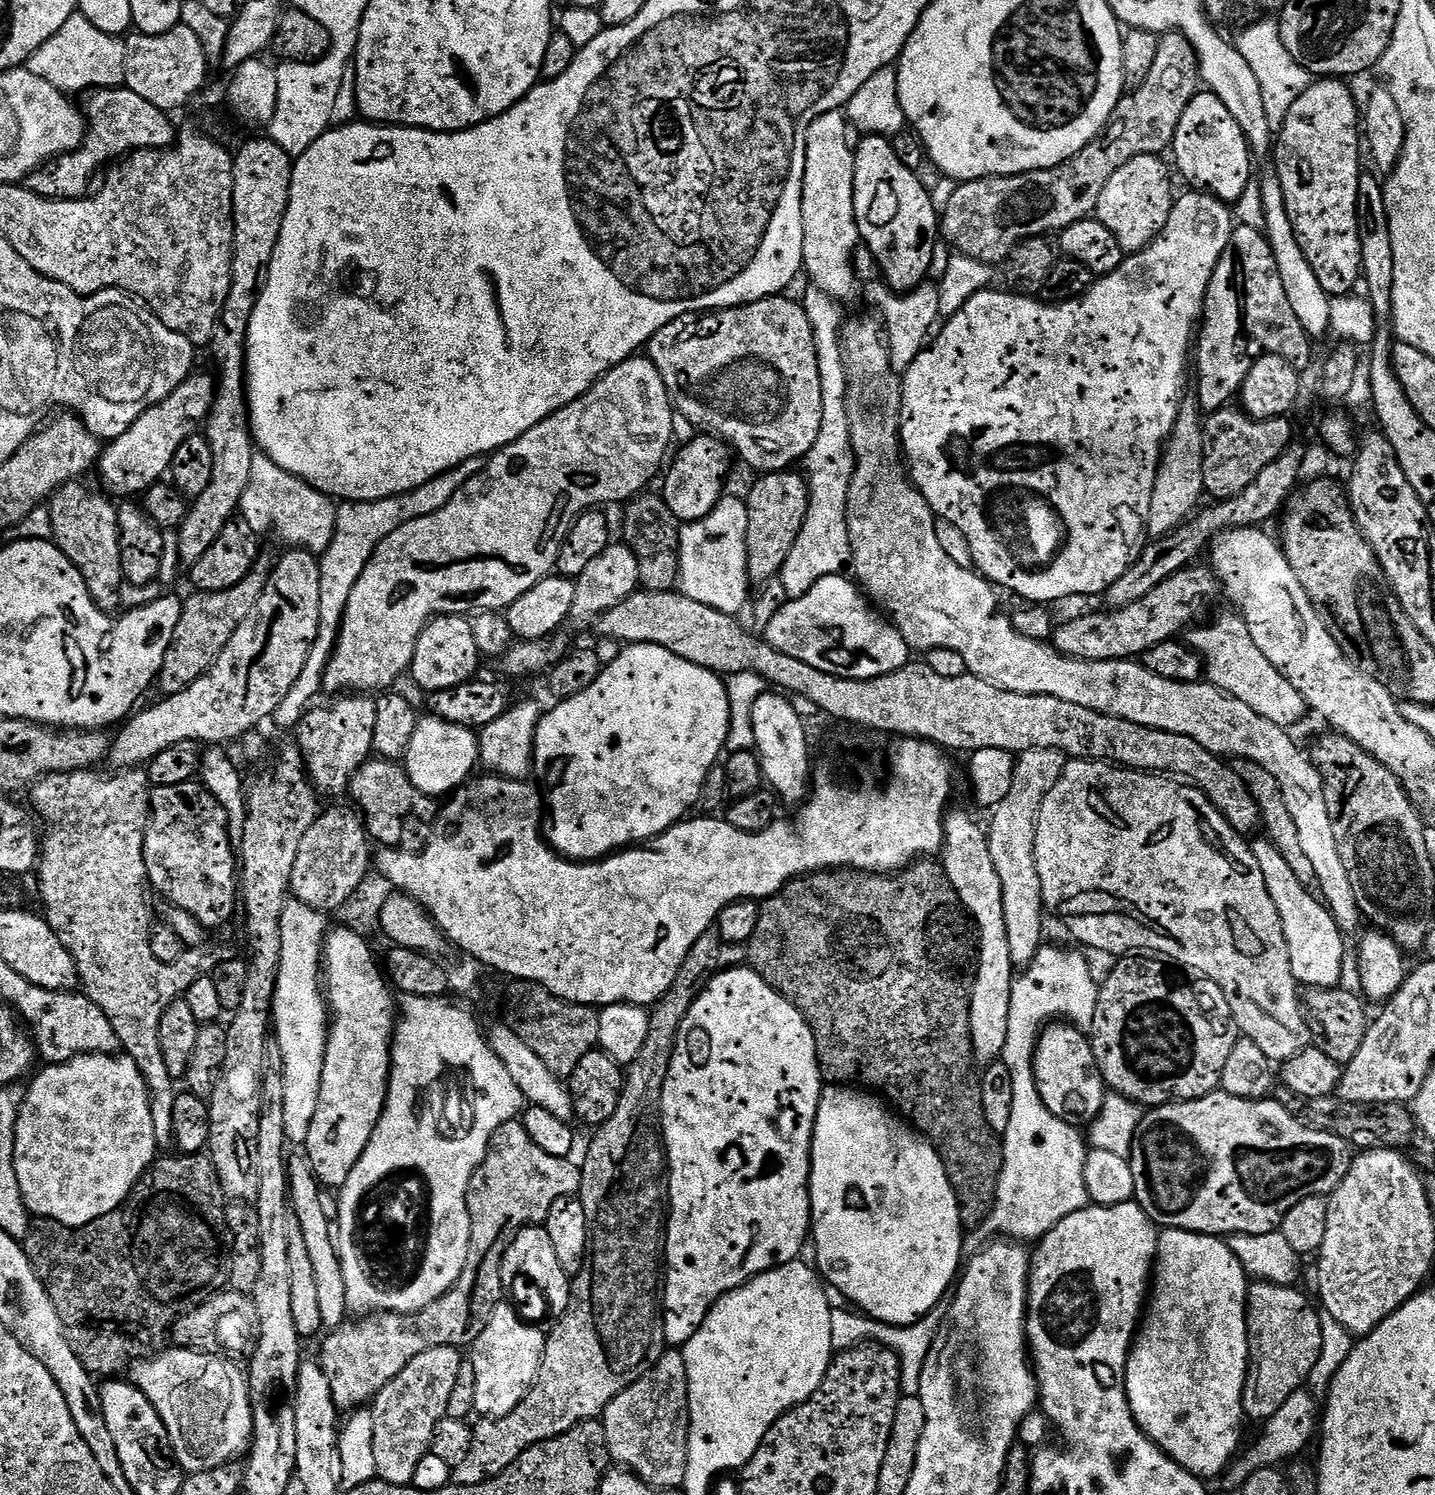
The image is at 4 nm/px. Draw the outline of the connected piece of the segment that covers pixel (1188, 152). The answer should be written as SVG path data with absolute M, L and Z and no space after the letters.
M1201 91L1192 99L1190 106L1186 106L1178 122L1171 151L1176 152L1175 171L1184 175L1188 186L1195 191L1215 196L1229 206L1235 205L1242 198L1247 184L1254 180L1254 157L1242 134L1242 126L1234 122L1230 110L1226 110L1226 106L1211 91Z

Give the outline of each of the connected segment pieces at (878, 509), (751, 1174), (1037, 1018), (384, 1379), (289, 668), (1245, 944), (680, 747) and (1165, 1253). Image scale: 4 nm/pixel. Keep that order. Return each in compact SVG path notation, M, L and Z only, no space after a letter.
M849 319L842 329L844 369L848 375L846 416L850 422L852 453L856 455L856 469L850 482L848 499L851 567L856 568L855 579L870 597L871 603L883 609L902 634L902 638L906 638L909 649L921 648L921 653L924 654L931 648L958 650L958 654L962 654L962 659L966 661L968 672L982 678L982 682L990 682L990 686L998 686L1002 690L1018 694L1042 694L1050 698L1062 698L1062 702L1074 702L1077 706L1086 706L1086 710L1098 710L1102 714L1138 722L1138 726L1186 734L1186 738L1202 742L1202 746L1206 746L1206 750L1216 756L1240 756L1236 758L1262 766L1262 770L1266 770L1266 774L1273 776L1274 782L1282 786L1282 798L1286 798L1286 806L1294 817L1294 827L1298 829L1302 850L1314 865L1315 887L1320 888L1319 895L1324 907L1333 916L1342 933L1359 933L1362 917L1358 898L1354 898L1354 886L1350 886L1346 866L1342 866L1338 845L1334 843L1334 826L1330 826L1330 810L1326 810L1326 790L1322 774L1316 769L1311 755L1296 745L1289 729L1279 728L1274 722L1262 718L1262 714L1254 714L1254 710L1250 710L1246 702L1238 702L1210 682L1170 682L1166 678L1158 678L1158 674L1150 674L1150 670L1146 670L1135 659L1106 662L1075 660L1057 652L1049 643L1022 638L1022 634L1014 630L1009 613L996 609L997 589L972 568L963 568L958 566L958 562L946 558L946 550L942 550L938 542L938 517L932 513L932 507L912 483L902 459L902 380L892 367L892 353L888 350L885 329L881 321L876 320Z
M728 968L716 973L702 994L690 1006L680 1027L674 1046L670 1070L662 1090L660 1126L668 1161L668 1238L664 1241L666 1275L664 1276L664 1343L683 1346L694 1338L698 1326L717 1300L747 1280L761 1276L772 1268L788 1264L801 1255L800 1251L810 1240L812 1226L812 1132L816 1129L816 1115L820 1105L822 1081L820 1063L816 1057L816 1043L810 1026L798 1009L780 992L776 992L752 968Z
M1041 946L1036 956L1023 969L1024 972L1015 977L1010 990L1010 1027L1006 1033L1006 1046L1002 1062L1010 1074L1010 1086L1012 1087L1012 1109L1010 1110L1010 1126L1002 1134L1004 1145L1004 1161L1002 1162L1002 1174L996 1191L996 1201L992 1207L992 1213L986 1217L983 1224L975 1229L974 1236L987 1241L989 1238L1007 1238L1012 1242L1039 1241L1062 1218L1070 1218L1078 1210L1089 1207L1088 1191L1086 1190L1086 1178L1084 1167L1089 1149L1086 1140L1079 1136L1073 1125L1060 1120L1042 1102L1036 1085L1034 1074L1034 1061L1036 1058L1036 1042L1040 1039L1049 1022L1067 1022L1074 1028L1081 1030L1091 1029L1094 1022L1094 1010L1098 1006L1098 980L1092 977L1092 968L1085 953L1067 952L1064 948L1048 948Z
M519 1119L511 1120L502 1125L490 1138L490 1146L484 1161L474 1170L468 1187L466 1206L470 1214L470 1246L468 1247L468 1261L458 1278L456 1285L445 1292L444 1296L438 1298L425 1309L416 1313L392 1313L377 1312L356 1318L351 1322L345 1322L339 1328L333 1328L323 1337L324 1345L320 1348L318 1363L320 1369L326 1374L326 1382L330 1382L332 1398L337 1409L357 1410L371 1405L376 1395L418 1354L426 1354L426 1350L435 1348L458 1348L467 1349L476 1341L478 1334L486 1330L486 1322L494 1314L494 1310L505 1299L504 1283L500 1267L502 1258L510 1246L512 1239L524 1228L540 1226L547 1221L550 1214L550 1206L558 1202L558 1198L567 1196L575 1197L580 1191L580 1168L572 1165L571 1159L563 1160L554 1158L554 1154L546 1154L526 1134L523 1123Z
M303 550L285 552L288 553L281 560L275 561L264 593L246 614L246 622L234 630L234 638L226 642L226 650L218 654L214 666L202 678L190 682L186 690L164 696L149 708L141 707L123 721L120 733L108 746L109 769L147 766L175 743L197 740L204 746L224 746L227 740L239 741L278 710L278 702L298 682L310 646L318 638L322 606L319 559Z
M1069 759L1062 778L1058 778L1054 790L1046 794L1046 802L1042 802L1036 835L1036 865L1038 878L1042 882L1045 909L1049 913L1057 912L1060 916L1077 916L1080 920L1092 920L1093 926L1096 927L1073 930L1073 938L1078 943L1085 944L1080 946L1085 949L1097 948L1100 952L1120 952L1116 954L1159 954L1181 969L1189 968L1190 971L1205 976L1210 983L1220 987L1220 992L1224 995L1233 1018L1236 1019L1235 1027L1239 1035L1253 1040L1258 1045L1258 1050L1262 1050L1262 1054L1266 1054L1266 1058L1274 1062L1294 1058L1294 1054L1309 1047L1308 1022L1304 1019L1302 1011L1302 996L1294 974L1291 973L1290 954L1287 952L1282 922L1279 920L1274 901L1266 890L1261 867L1254 858L1251 843L1232 829L1230 822L1226 822L1223 814L1204 797L1203 792L1191 786L1181 786L1175 779L1165 778L1160 774L1145 774L1098 760Z
M630 644L621 647L618 658L614 662L610 662L604 666L602 674L598 674L598 682L594 682L594 686L589 686L587 690L582 690L582 694L574 694L574 698L562 700L553 703L553 708L543 713L541 724L536 731L536 758L534 768L537 773L545 772L544 784L548 787L548 796L546 792L546 839L561 856L577 862L591 862L593 860L603 860L606 856L611 856L629 846L640 846L645 842L661 836L666 830L670 830L675 824L679 824L681 820L689 815L688 812L694 809L700 803L700 795L702 794L702 786L706 782L706 778L712 773L712 769L717 767L720 751L725 751L728 742L728 731L730 730L730 698L728 697L728 685L717 673L706 670L702 666L694 666L694 662L686 662L686 658L678 658L678 654L670 654L670 650L666 650L662 646L654 646L653 644Z
M1166 1228L1159 1233L1156 1242L1154 1279L1150 1284L1150 1299L1146 1311L1138 1325L1128 1354L1128 1365L1124 1371L1124 1392L1128 1395L1128 1405L1136 1425L1149 1436L1158 1447L1174 1462L1181 1464L1193 1476L1201 1478L1219 1477L1237 1455L1240 1444L1240 1420L1244 1415L1244 1383L1248 1380L1248 1290L1250 1277L1238 1258L1230 1251L1227 1243L1219 1236L1203 1236L1197 1232L1184 1232L1180 1228Z

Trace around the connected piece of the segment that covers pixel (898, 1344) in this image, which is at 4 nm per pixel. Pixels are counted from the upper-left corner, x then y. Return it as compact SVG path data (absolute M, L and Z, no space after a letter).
M835 1307L830 1316L830 1338L833 1351L848 1351L851 1348L859 1347L863 1343L873 1342L891 1349L900 1362L900 1391L905 1396L917 1396L921 1390L922 1370L926 1366L926 1358L930 1354L930 1346L938 1334L941 1324L946 1315L943 1307L931 1308L920 1320L915 1320L909 1325L884 1324L873 1320L861 1313Z

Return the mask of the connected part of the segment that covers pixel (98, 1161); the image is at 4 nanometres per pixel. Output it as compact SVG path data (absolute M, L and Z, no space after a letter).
M123 1054L75 1056L72 1060L67 1060L61 1064L49 1064L41 1067L41 1069L40 1073L37 1071L31 1077L31 1080L33 1079L32 1085L30 1083L27 1085L24 1101L18 1114L18 1126L14 1138L14 1170L18 1174L20 1196L33 1217L62 1222L71 1228L81 1228L106 1214L115 1212L132 1193L132 1187L138 1183L140 1177L152 1167L157 1159L158 1149L154 1138L154 1118L150 1118L148 1087L136 1063L129 1056Z

